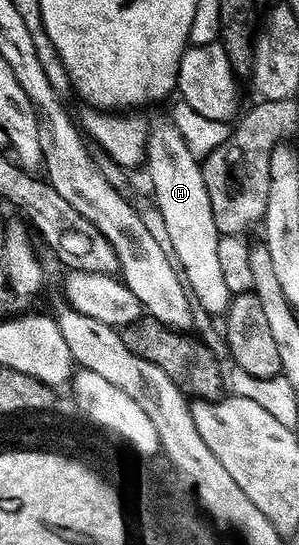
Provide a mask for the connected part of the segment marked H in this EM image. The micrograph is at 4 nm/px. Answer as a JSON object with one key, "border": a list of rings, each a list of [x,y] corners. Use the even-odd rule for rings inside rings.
{"border":[[[164,121],[147,132],[147,167],[152,191],[156,194],[154,207],[165,221],[173,256],[181,263],[184,271],[192,271],[188,285],[193,287],[194,294],[203,296],[208,299],[208,303],[216,303],[216,307],[220,308],[220,299],[216,299],[216,295],[224,295],[224,291],[208,291],[208,287],[220,287],[221,262],[216,261],[221,234],[211,213],[201,160],[188,148],[182,133],[178,133],[171,121]]]}

